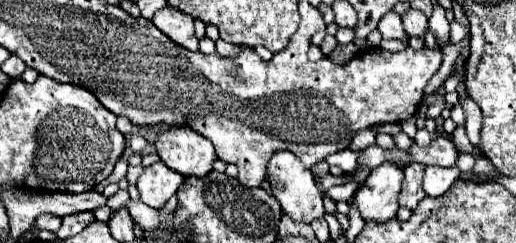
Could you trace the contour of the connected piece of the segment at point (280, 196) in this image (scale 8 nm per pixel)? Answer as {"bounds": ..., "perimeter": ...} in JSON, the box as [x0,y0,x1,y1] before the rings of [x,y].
{"bounds":[268,150,326,224],"perimeter":[[[284,150],[284,152],[276,152],[272,156],[272,160],[268,162],[268,182],[274,192],[274,198],[282,206],[284,214],[288,214],[292,220],[312,224],[314,220],[324,218],[324,214],[326,214],[324,200],[322,200],[322,194],[314,182],[314,176],[308,168],[304,168],[304,164],[292,152]]]}

